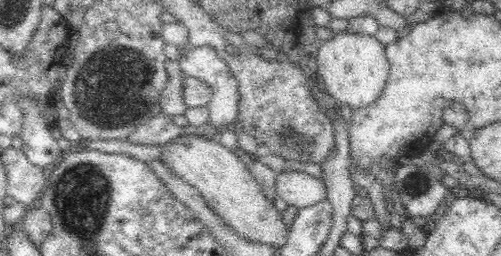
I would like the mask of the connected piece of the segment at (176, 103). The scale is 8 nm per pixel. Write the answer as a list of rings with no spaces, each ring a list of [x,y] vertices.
[[[166,59],[165,69],[167,70],[168,82],[164,90],[160,92],[160,108],[162,113],[168,116],[180,116],[187,109],[182,97],[182,80],[184,80],[184,71],[180,68],[179,61]]]

